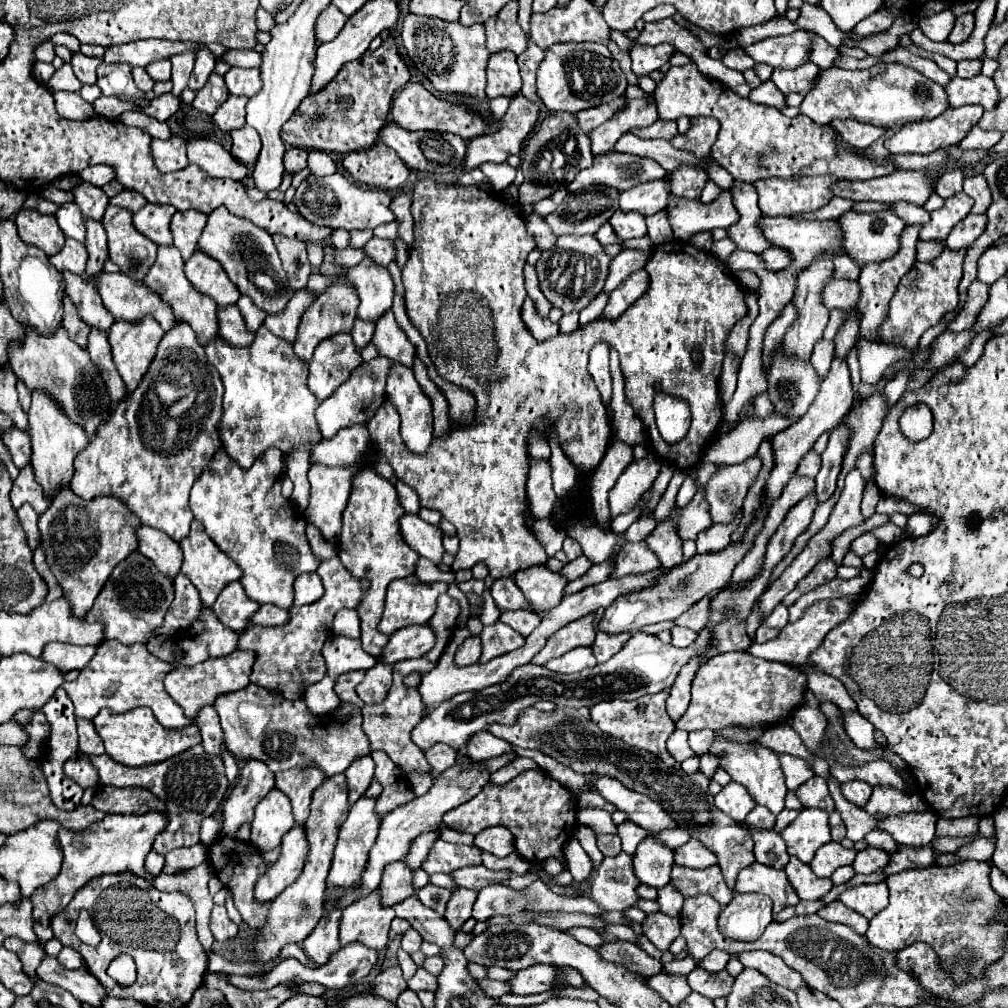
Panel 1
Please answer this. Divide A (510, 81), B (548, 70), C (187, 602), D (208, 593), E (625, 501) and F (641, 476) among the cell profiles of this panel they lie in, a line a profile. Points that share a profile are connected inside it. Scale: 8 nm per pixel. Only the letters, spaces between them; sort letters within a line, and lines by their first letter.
A
B
C
D
E F

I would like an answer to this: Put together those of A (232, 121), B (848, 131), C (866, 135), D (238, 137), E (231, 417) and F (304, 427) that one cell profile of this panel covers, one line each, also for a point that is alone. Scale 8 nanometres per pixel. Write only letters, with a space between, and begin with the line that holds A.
A
B C
D
E F

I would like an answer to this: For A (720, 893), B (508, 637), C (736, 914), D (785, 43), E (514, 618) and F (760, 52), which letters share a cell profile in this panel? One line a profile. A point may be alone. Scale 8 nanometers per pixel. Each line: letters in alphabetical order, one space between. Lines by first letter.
A
B
C
D F
E

